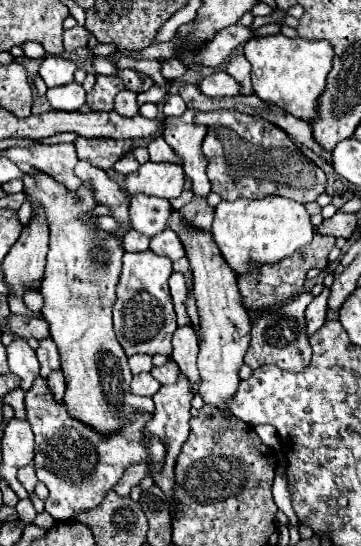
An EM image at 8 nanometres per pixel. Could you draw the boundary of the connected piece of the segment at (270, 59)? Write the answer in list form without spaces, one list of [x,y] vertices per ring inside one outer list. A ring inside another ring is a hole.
[[[282,34],[264,36],[264,38],[250,38],[244,44],[244,56],[252,64],[252,84],[254,94],[284,112],[314,122],[318,116],[318,98],[326,88],[326,76],[332,68],[334,48],[326,40],[304,40],[304,38],[286,38]]]

